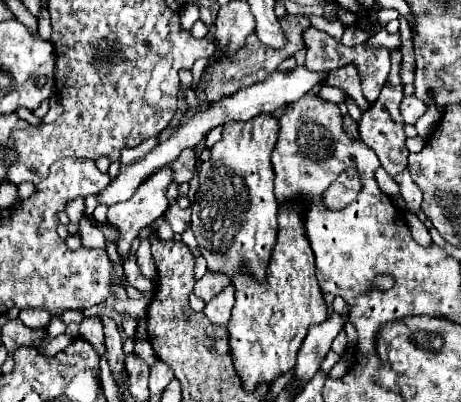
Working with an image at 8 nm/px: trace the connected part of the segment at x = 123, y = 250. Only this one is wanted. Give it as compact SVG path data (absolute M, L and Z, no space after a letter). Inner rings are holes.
M166 165L160 173L152 175L150 179L146 179L146 183L142 183L142 185L134 191L134 195L132 195L128 201L116 203L116 205L108 207L106 221L108 221L112 227L116 227L116 231L120 233L120 237L116 239L116 249L118 249L118 255L120 255L122 259L126 259L126 255L130 253L130 245L132 245L132 241L136 239L138 231L144 229L144 227L148 227L152 221L160 219L160 215L164 213L164 209L166 209L166 205L168 205L168 201L166 201L166 187L168 187L170 183L172 183L172 171L170 171L170 167Z

